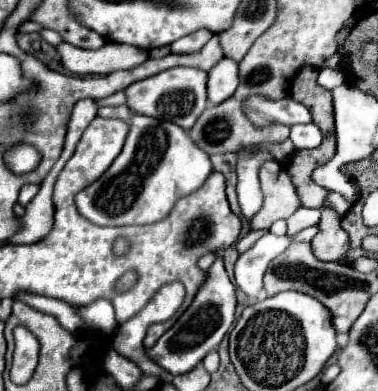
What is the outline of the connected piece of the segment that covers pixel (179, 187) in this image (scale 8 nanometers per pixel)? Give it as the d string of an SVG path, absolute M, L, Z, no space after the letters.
M132 116L130 120L130 132L126 136L126 144L118 158L112 162L112 166L106 170L106 174L92 182L88 188L84 188L76 196L78 212L98 226L128 226L128 224L154 224L168 216L172 206L178 198L184 194L192 194L198 190L208 174L212 172L212 162L204 150L200 150L192 138L188 138L186 130L180 130L180 126L148 116Z

